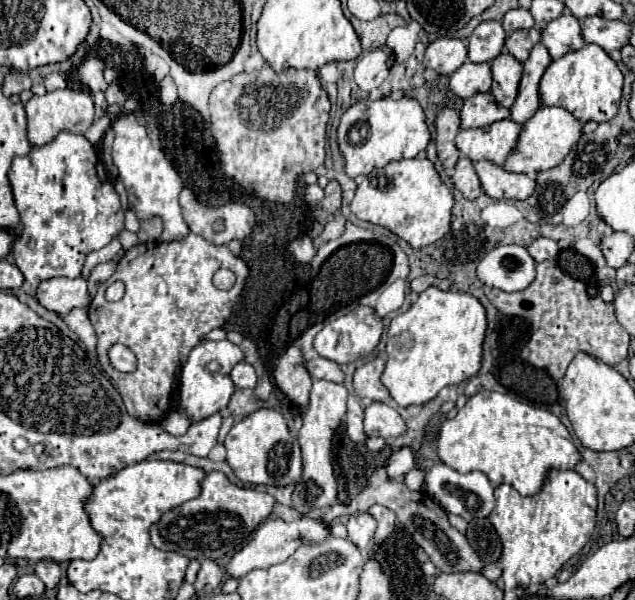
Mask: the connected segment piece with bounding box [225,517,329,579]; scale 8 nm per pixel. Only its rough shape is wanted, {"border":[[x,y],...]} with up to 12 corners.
{"border":[[313,517],[267,519],[225,565],[243,579],[285,561],[329,529]]}

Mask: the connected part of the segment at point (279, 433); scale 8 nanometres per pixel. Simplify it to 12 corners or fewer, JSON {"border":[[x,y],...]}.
{"border":[[259,409],[225,439],[247,485],[301,479],[301,449],[281,413]]}

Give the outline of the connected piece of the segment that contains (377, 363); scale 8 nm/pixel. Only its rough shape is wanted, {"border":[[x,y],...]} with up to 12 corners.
{"border":[[371,357],[353,375],[353,387],[367,401],[391,399],[381,379],[385,361]]}

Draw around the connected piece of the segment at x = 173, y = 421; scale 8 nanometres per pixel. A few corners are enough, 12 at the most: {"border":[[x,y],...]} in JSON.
{"border":[[169,411],[161,427],[183,435],[189,423],[179,411]]}

